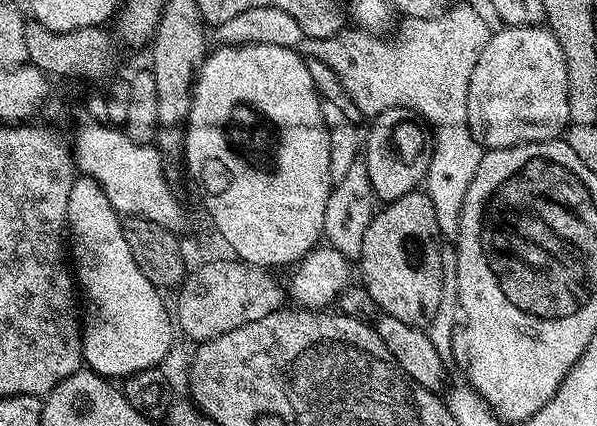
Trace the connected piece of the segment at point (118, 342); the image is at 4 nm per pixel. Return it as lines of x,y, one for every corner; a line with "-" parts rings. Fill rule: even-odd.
76,177
69,192
66,229
69,231
73,274
81,291
82,301
83,298
87,301
87,314
85,310
81,318
86,369
108,380
122,380
142,370
156,369
163,364
159,362
166,360
167,353
171,350
171,341
177,338
173,329
172,311
168,303
167,306
163,303
164,295
159,287
149,284
149,280
145,280
145,275
141,273
141,268
137,268
137,260
133,260
133,252
129,252
129,244
125,240
121,215
113,208
113,204
109,204
109,196
105,196
101,187
89,177

